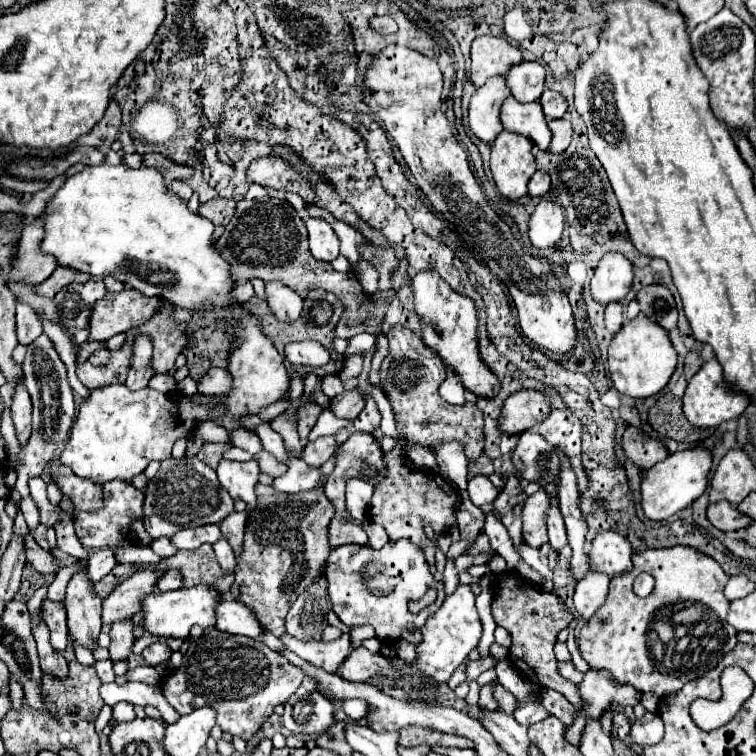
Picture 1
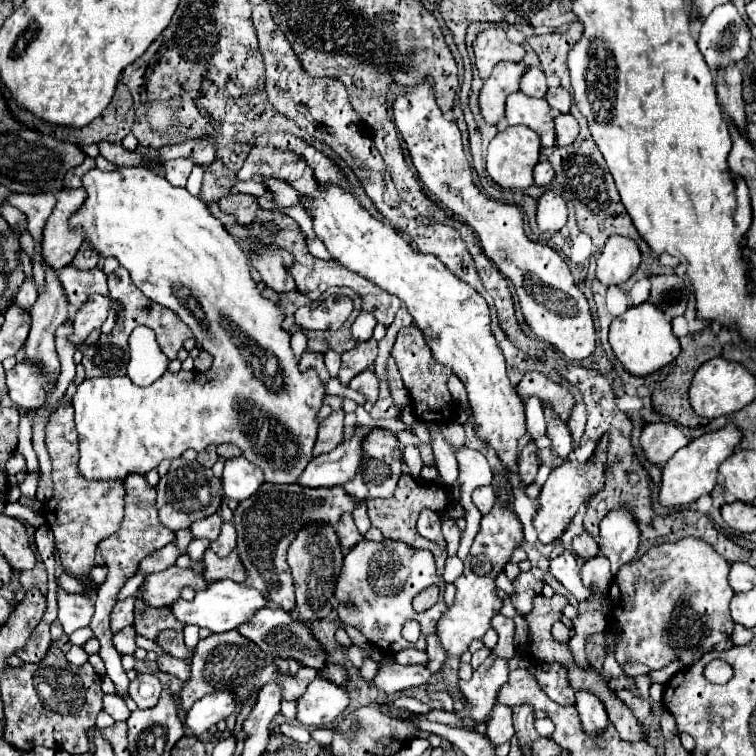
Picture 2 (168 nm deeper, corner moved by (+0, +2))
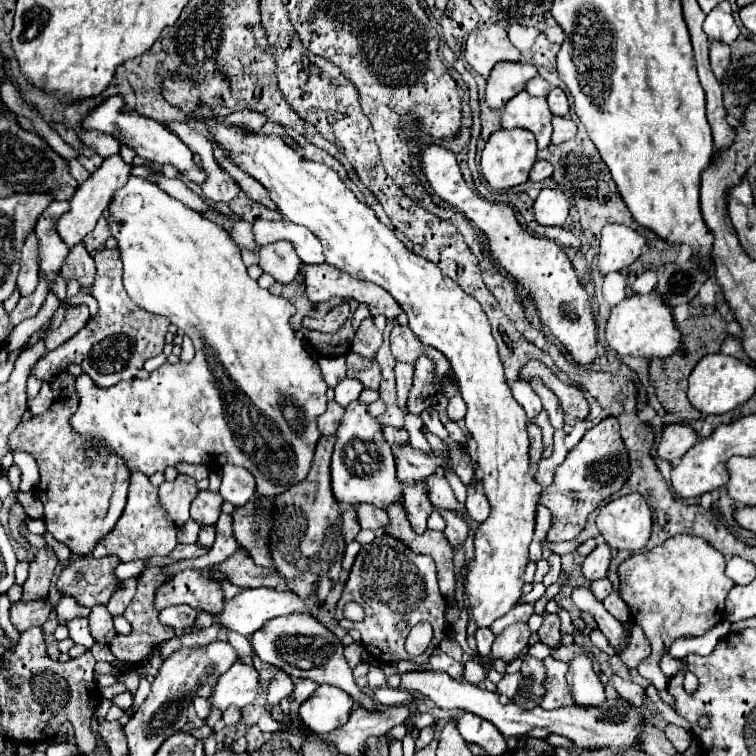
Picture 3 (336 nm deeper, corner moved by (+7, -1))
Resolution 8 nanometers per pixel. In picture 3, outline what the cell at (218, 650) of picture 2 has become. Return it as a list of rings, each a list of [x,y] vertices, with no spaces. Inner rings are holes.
[[[296,679],[296,685],[294,685],[294,697],[296,697],[296,703],[304,703],[304,699],[308,699],[308,695],[312,695],[312,691],[316,691],[316,683],[312,679]]]

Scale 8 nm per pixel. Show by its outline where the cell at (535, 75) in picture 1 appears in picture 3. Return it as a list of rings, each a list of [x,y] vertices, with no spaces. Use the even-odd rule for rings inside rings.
[[[532,77],[528,83],[526,83],[526,91],[534,97],[546,97],[548,91],[550,91],[550,83],[544,81],[542,77]]]

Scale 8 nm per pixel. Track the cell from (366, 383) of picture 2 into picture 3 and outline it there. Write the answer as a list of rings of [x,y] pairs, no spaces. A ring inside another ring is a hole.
[[[354,353],[346,355],[346,377],[358,379],[364,389],[378,389],[380,385],[380,369],[376,367],[376,361]]]

